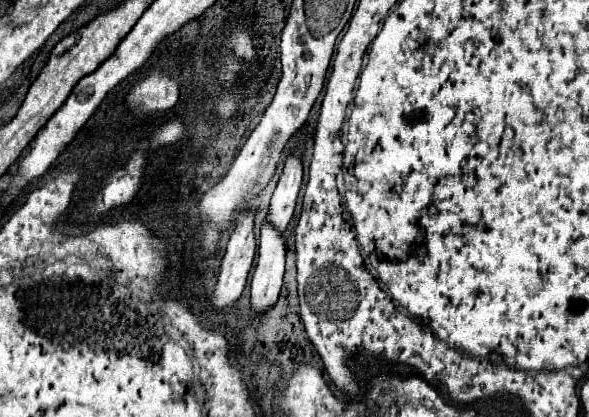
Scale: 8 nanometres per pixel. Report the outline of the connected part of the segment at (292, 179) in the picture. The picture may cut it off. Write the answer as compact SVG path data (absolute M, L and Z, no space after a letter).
M296 150L286 160L284 172L282 172L278 186L274 190L274 196L270 200L270 210L266 214L266 222L272 228L276 228L278 232L284 232L288 222L292 220L300 184L302 184L302 162L300 162L300 152Z

